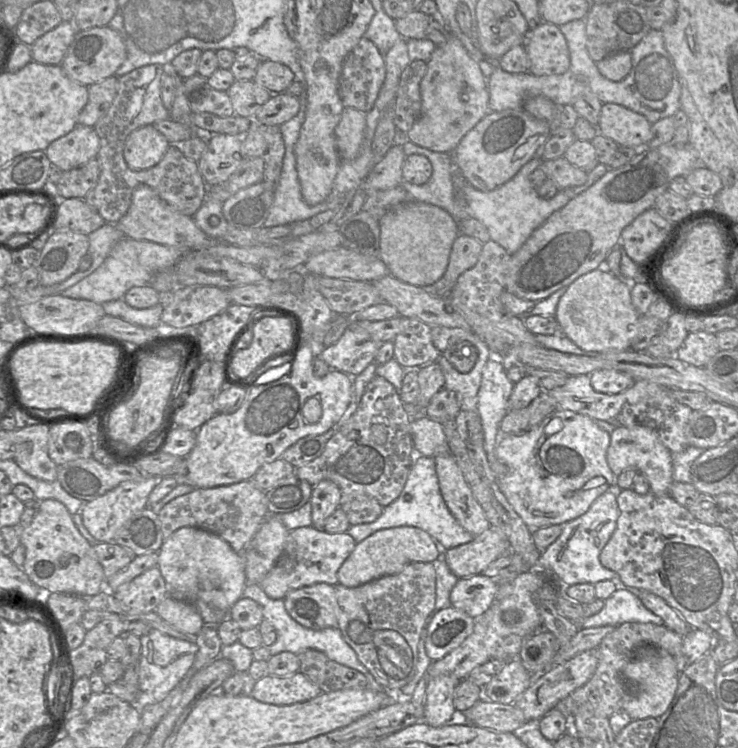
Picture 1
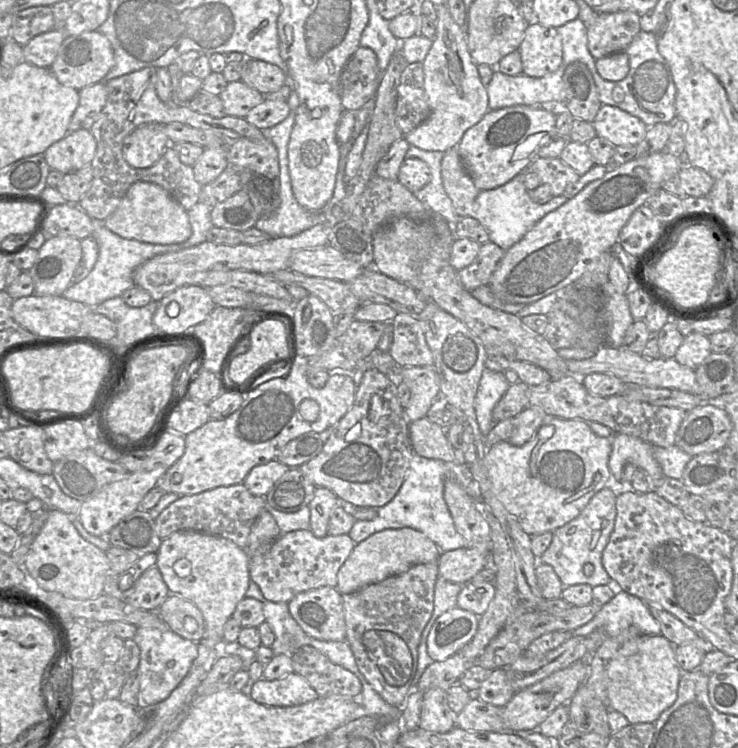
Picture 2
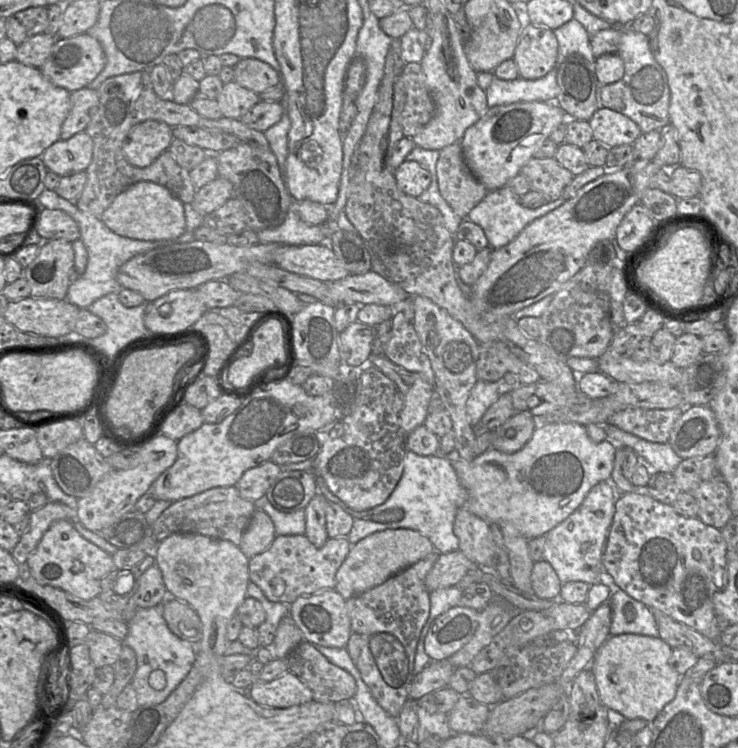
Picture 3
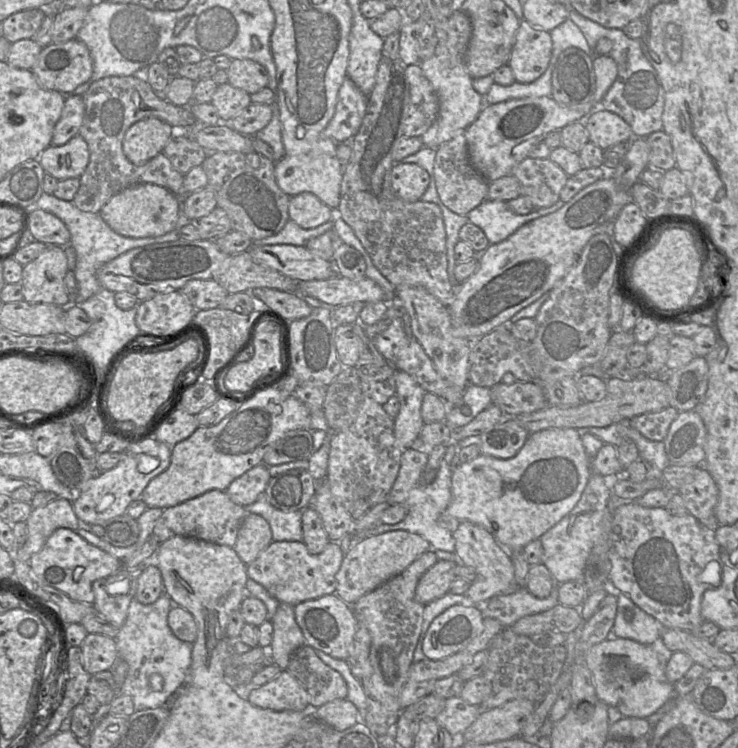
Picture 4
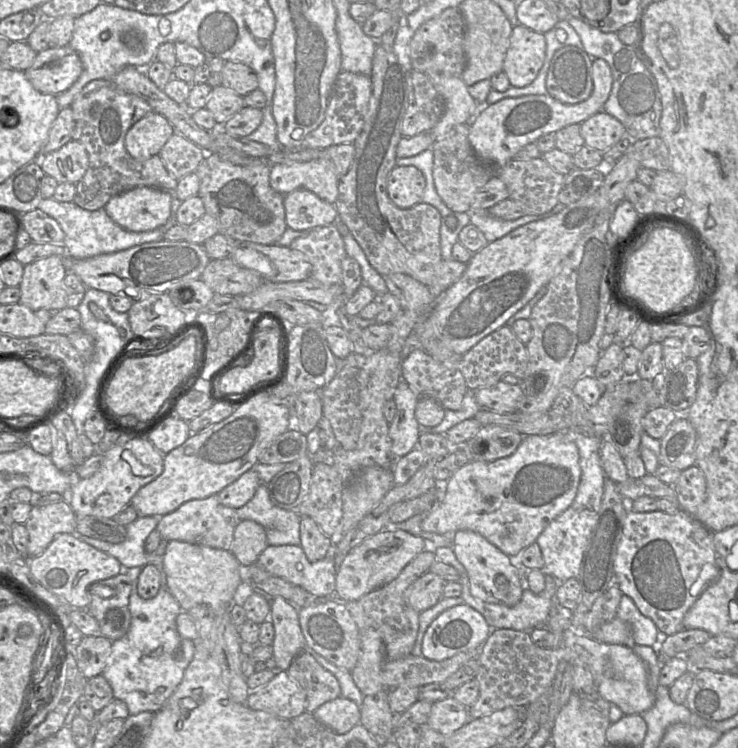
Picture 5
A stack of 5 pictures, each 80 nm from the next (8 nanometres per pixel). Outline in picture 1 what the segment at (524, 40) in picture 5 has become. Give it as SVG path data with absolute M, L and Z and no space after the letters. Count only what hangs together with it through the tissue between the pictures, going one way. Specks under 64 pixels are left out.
M541 22L534 29L529 29L524 44L530 61L529 66L530 73L536 76L555 75L555 74L563 74L569 69L571 62L567 41L557 25L549 22Z

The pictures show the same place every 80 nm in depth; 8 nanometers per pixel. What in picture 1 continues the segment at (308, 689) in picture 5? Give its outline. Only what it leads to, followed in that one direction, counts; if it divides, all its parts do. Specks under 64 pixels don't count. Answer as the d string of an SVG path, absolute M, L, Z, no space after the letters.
M307 649L298 654L299 672L306 675L322 692L365 689L366 677L359 671L329 659L323 652Z

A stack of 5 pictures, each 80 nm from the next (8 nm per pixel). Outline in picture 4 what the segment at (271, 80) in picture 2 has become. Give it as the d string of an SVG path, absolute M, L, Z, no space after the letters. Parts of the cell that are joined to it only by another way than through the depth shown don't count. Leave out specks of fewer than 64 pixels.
M250 59L232 60L226 70L228 83L233 87L254 94L268 87L269 75L266 68L258 62Z

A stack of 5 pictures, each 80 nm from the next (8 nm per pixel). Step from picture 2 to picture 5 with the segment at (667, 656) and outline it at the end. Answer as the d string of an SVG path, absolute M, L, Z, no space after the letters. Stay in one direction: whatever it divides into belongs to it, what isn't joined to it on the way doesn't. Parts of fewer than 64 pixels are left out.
M574 628L562 632L561 646L568 651L571 665L576 658L588 664L596 683L596 690L609 703L616 704L624 715L640 714L654 705L656 697L648 687L646 665L633 648L620 644L601 643Z

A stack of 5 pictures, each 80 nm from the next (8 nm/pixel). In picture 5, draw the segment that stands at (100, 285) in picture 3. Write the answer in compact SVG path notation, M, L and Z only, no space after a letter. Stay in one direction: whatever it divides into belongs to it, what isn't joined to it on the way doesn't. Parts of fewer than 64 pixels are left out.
M43 198L38 208L53 217L65 233L64 247L66 255L74 259L84 259L101 254L115 253L144 243L156 242L163 239L165 232L178 224L175 218L176 202L169 219L160 227L145 232L131 232L117 225L106 213L104 207L95 211L81 208L73 201L59 202L51 198Z

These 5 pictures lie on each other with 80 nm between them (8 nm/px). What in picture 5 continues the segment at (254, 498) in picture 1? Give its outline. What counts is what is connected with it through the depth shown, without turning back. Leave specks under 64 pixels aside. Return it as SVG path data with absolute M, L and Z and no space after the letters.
M211 495L204 499L194 499L161 516L156 529L161 538L166 541L178 540L230 550L234 540L234 531L240 522L236 510L221 504L217 495Z

